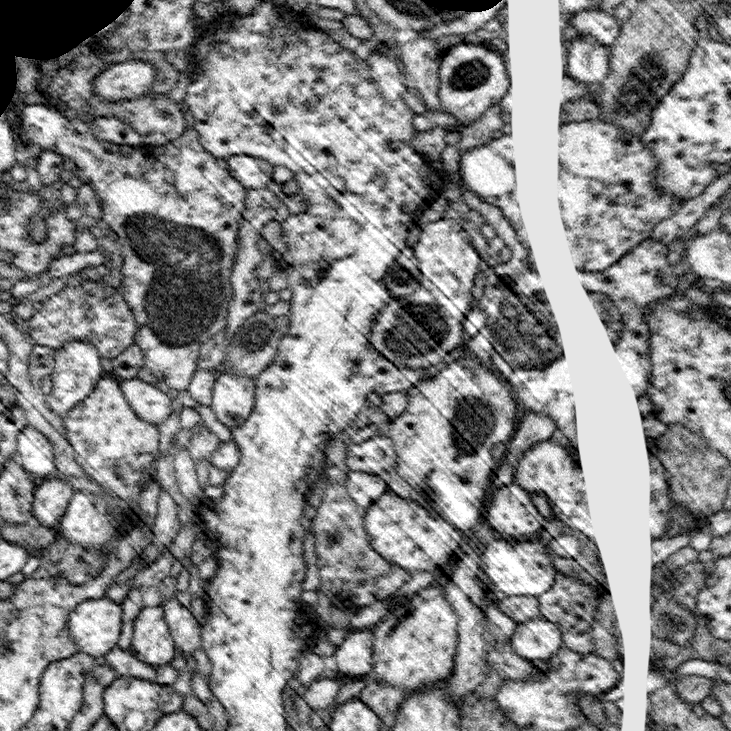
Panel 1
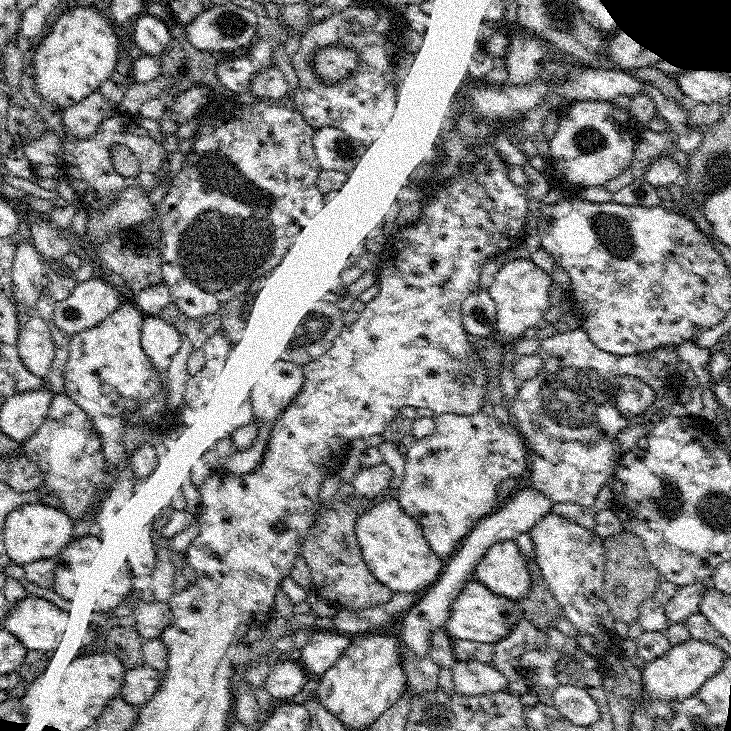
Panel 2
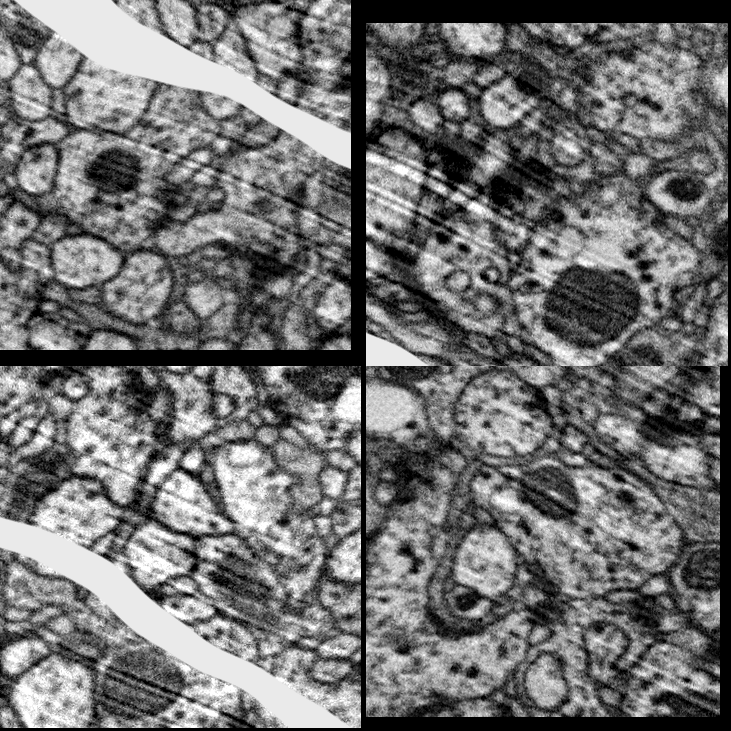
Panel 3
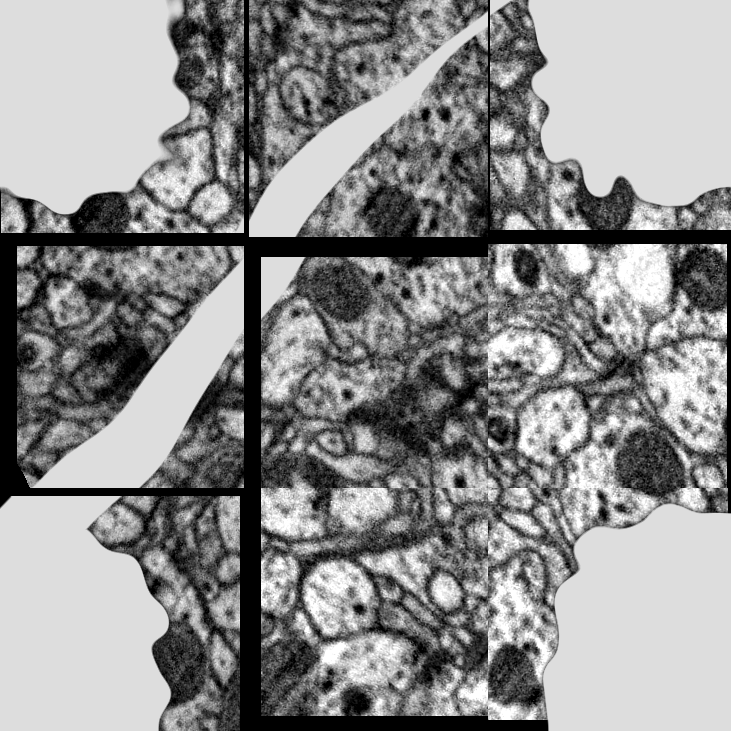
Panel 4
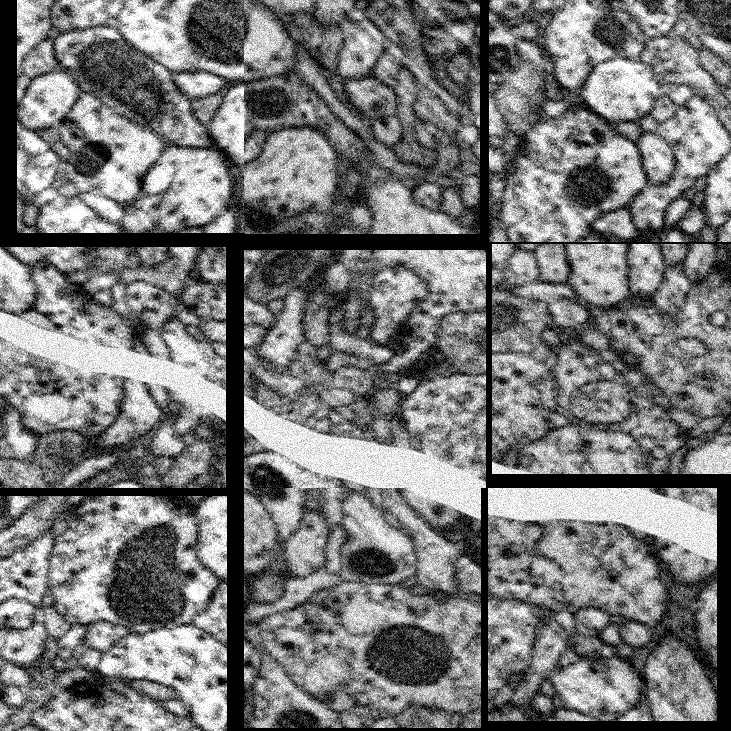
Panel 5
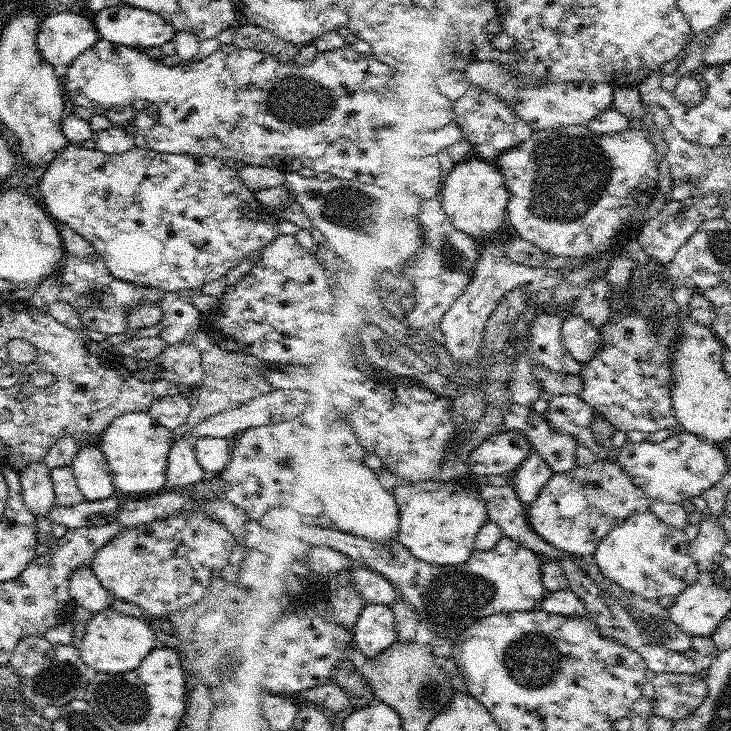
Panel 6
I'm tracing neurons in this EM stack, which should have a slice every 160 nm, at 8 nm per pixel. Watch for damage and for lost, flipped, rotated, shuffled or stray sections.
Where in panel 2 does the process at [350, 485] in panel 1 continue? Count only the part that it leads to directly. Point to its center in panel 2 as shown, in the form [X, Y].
[369, 483]

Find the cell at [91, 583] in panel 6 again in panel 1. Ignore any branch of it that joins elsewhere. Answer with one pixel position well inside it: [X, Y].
[51, 499]

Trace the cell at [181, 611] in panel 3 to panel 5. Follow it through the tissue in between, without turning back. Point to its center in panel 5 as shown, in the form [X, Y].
[196, 84]

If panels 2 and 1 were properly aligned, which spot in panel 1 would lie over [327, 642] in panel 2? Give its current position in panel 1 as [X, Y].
[362, 638]

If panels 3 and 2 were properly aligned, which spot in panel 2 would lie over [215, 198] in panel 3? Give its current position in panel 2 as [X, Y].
[199, 527]

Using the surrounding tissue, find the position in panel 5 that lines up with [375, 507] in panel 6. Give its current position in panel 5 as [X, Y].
[356, 188]

